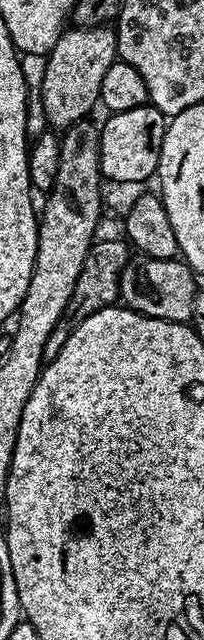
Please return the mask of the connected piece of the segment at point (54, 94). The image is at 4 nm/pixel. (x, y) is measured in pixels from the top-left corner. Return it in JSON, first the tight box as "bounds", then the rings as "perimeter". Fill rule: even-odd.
{"bounds":[41,25,118,129],"perimeter":[[[102,25],[100,27],[78,27],[74,26],[73,31],[66,30],[59,37],[59,41],[49,50],[44,60],[45,72],[41,75],[41,107],[45,110],[45,119],[53,127],[64,129],[72,123],[86,118],[89,110],[98,106],[101,98],[101,86],[103,76],[107,69],[111,69],[113,63],[118,62],[117,54],[117,33],[112,26]]]}

